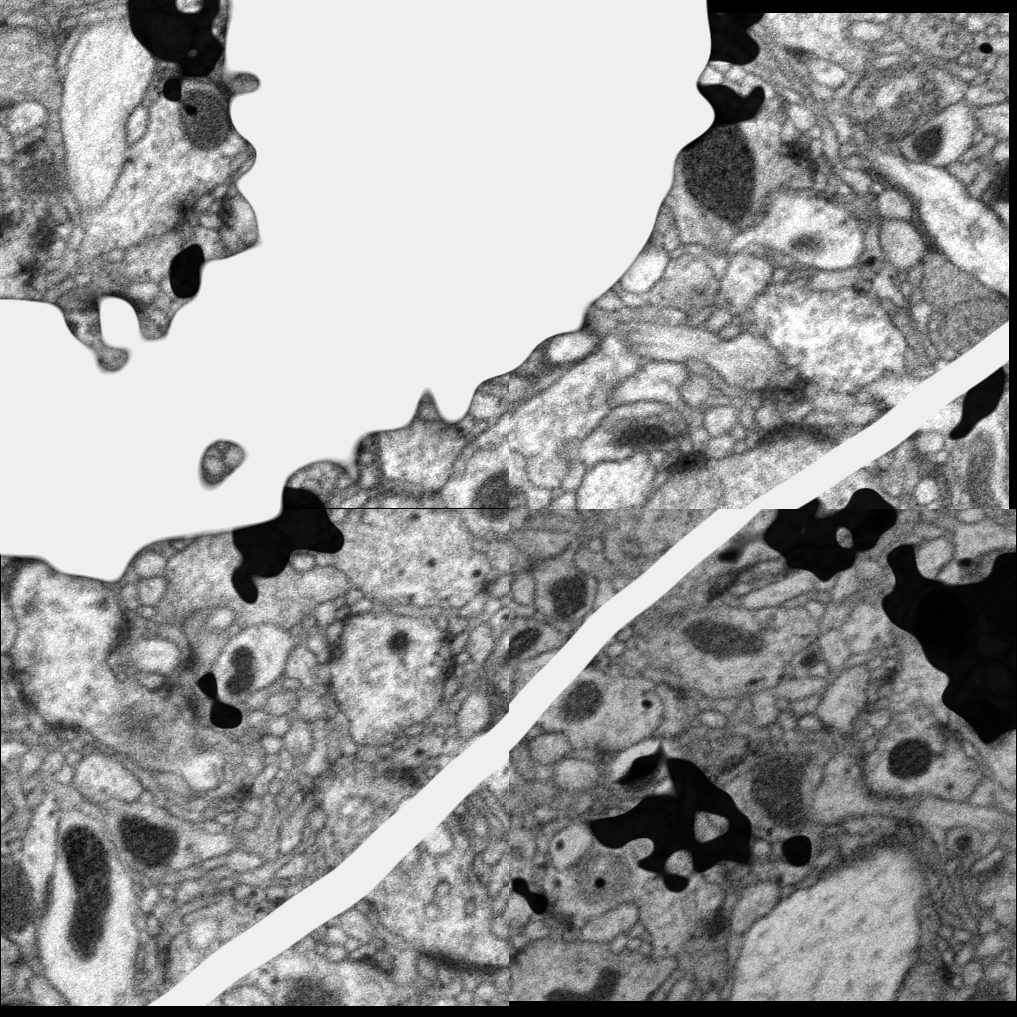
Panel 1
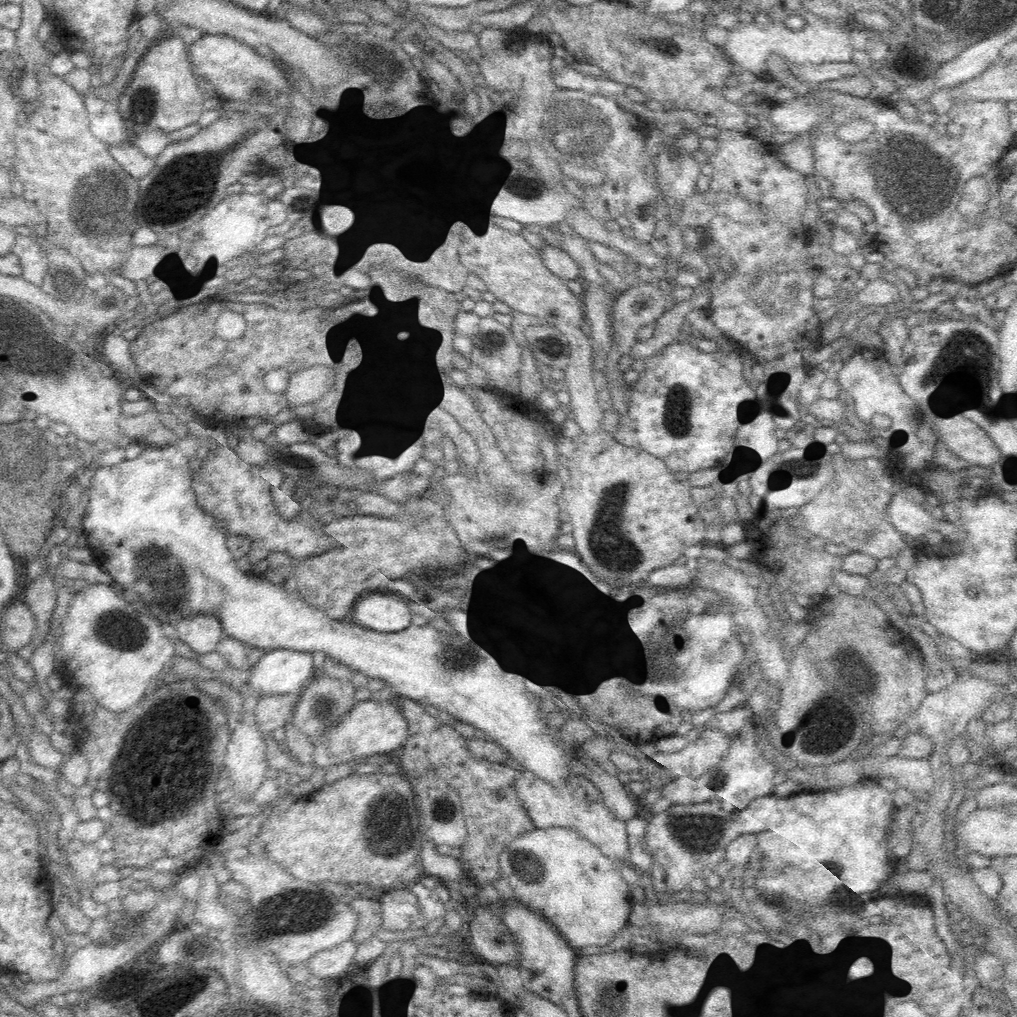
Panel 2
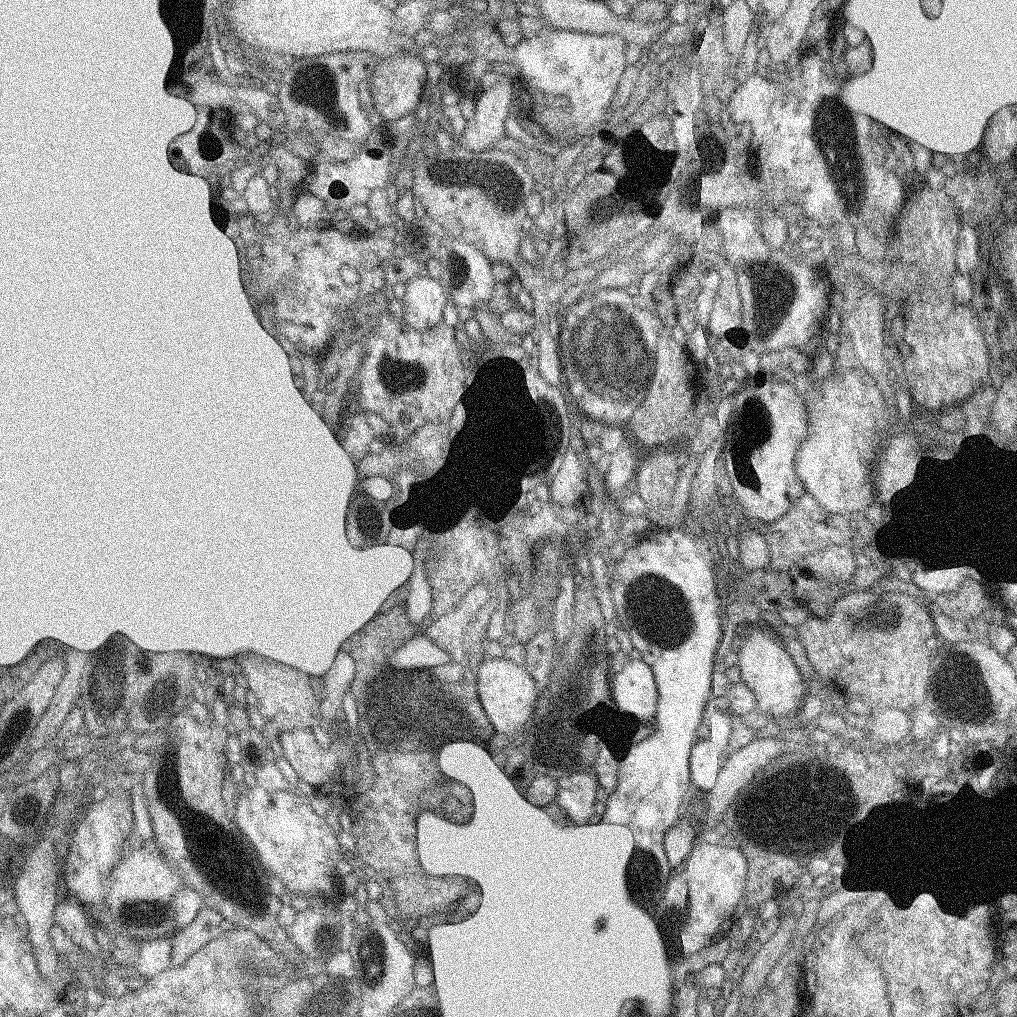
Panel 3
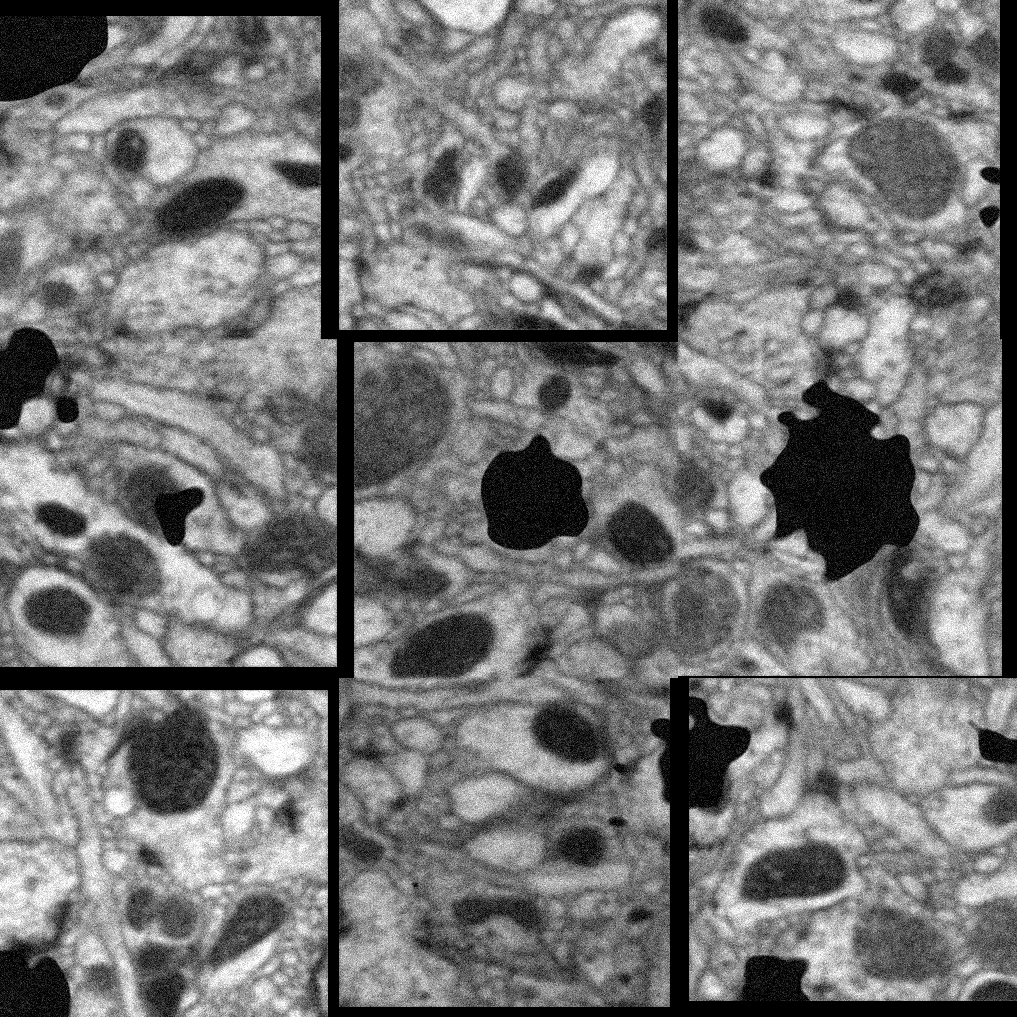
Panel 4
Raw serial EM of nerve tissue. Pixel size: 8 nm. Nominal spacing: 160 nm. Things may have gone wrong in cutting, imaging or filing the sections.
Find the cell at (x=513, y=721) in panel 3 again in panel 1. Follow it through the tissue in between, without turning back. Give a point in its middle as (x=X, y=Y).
(x=609, y=487)

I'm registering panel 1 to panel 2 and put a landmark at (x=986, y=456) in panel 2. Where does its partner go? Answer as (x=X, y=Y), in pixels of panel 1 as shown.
(x=89, y=755)

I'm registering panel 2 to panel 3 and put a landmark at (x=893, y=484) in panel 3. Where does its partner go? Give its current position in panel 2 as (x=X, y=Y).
(x=518, y=905)

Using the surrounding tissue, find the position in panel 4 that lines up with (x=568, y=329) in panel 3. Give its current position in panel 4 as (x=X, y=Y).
(x=710, y=569)

